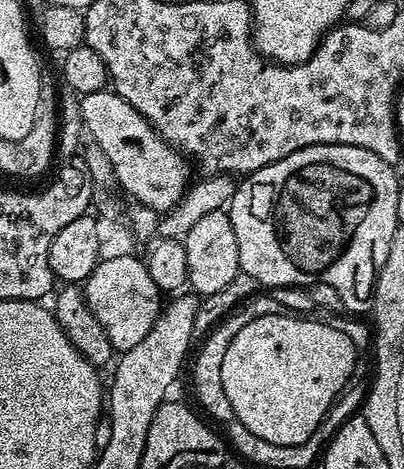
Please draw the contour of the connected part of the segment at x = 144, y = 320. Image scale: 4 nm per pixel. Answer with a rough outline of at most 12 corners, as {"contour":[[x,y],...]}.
{"contour":[[135,253],[100,259],[82,284],[113,351],[146,337],[162,291]]}

